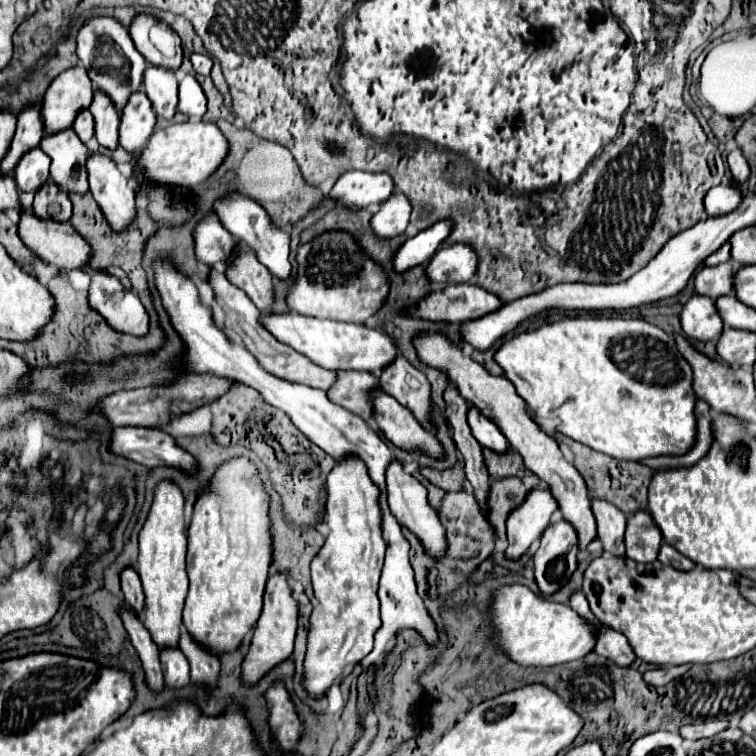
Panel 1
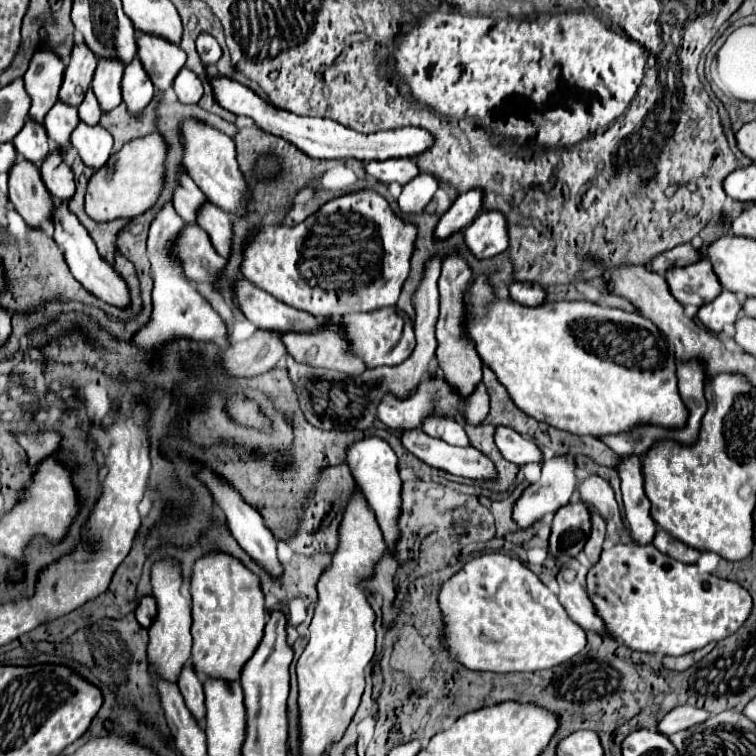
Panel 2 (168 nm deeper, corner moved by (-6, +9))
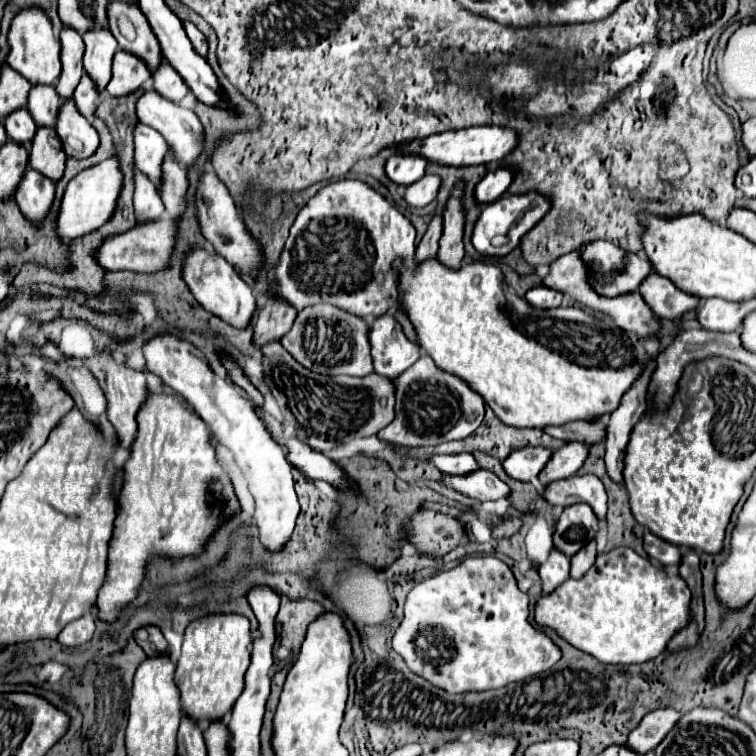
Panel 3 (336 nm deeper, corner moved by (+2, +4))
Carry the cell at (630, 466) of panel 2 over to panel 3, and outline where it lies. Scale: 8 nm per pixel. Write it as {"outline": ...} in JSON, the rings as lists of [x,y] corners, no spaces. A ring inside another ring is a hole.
{"outline":[[[655,362],[647,366],[645,374],[633,384],[633,388],[623,396],[619,408],[609,416],[607,424],[607,452],[605,452],[605,466],[607,474],[615,484],[623,484],[623,466],[625,466],[625,446],[629,442],[629,434],[633,426],[641,420],[645,410],[645,392],[655,370]]]}

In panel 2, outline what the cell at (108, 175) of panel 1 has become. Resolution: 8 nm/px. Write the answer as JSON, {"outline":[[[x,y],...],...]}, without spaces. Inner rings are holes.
{"outline":[[[79,121],[69,141],[79,151],[79,157],[83,159],[83,163],[93,169],[103,167],[113,153],[113,137],[101,125],[91,127]]]}

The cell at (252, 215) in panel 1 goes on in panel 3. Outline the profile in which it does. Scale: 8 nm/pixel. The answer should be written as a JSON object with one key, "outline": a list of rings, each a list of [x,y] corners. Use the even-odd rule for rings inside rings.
{"outline":[[[149,88],[137,102],[137,116],[139,116],[139,122],[143,122],[143,124],[151,126],[153,130],[159,130],[159,134],[163,134],[169,150],[173,152],[175,162],[181,168],[187,170],[193,164],[197,164],[201,150],[203,150],[203,144],[205,144],[205,130],[203,130],[199,118],[191,110],[183,108],[181,104],[173,104],[173,102],[165,100],[153,88]]]}

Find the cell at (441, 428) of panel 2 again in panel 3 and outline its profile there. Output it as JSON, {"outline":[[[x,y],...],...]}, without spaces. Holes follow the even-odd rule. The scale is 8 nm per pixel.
{"outline":[[[435,454],[431,462],[441,472],[449,472],[449,474],[467,474],[479,468],[471,454]]]}

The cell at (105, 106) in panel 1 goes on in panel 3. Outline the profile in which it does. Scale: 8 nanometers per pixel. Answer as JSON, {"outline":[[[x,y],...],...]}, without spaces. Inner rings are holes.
{"outline":[[[107,28],[87,32],[83,36],[83,42],[85,42],[85,56],[83,56],[85,72],[91,76],[95,88],[101,94],[105,92],[107,82],[111,80],[111,66],[113,66],[117,42]]]}

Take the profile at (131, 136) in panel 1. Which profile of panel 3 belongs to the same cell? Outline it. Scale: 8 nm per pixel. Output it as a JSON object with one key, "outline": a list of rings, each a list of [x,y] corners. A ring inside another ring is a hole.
{"outline":[[[117,50],[113,58],[113,76],[107,84],[107,92],[115,98],[121,98],[123,94],[131,94],[137,88],[141,88],[141,84],[145,84],[149,76],[149,68],[139,58],[123,50]]]}

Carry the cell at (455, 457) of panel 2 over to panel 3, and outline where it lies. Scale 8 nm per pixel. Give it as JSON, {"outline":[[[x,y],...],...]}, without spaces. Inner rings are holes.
{"outline":[[[473,470],[471,474],[441,474],[441,482],[449,488],[453,488],[455,492],[469,496],[477,502],[485,502],[485,500],[499,500],[499,498],[507,498],[509,496],[509,486],[505,482],[501,482],[493,472],[489,470]]]}

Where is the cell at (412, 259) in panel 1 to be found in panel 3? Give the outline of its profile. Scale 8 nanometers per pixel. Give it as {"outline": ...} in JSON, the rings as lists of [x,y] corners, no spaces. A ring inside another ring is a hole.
{"outline":[[[497,168],[487,172],[487,176],[477,184],[475,188],[475,202],[477,204],[489,204],[495,202],[503,190],[507,190],[507,186],[513,180],[513,172],[509,168]]]}

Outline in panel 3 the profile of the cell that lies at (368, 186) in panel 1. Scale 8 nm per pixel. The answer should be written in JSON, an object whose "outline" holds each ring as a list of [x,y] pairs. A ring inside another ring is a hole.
{"outline":[[[393,154],[385,164],[385,174],[399,186],[409,186],[425,174],[427,160],[413,154]]]}

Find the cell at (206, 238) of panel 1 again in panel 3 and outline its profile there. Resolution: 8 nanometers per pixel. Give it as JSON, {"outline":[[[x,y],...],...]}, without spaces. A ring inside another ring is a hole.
{"outline":[[[145,124],[135,126],[135,166],[151,178],[157,192],[163,188],[163,160],[167,156],[167,144],[159,132]]]}

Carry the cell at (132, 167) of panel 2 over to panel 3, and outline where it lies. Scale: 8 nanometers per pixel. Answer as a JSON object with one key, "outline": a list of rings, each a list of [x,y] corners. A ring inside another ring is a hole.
{"outline":[[[111,156],[91,168],[81,170],[65,190],[59,210],[59,234],[63,238],[79,238],[95,232],[99,226],[111,220],[111,214],[115,214],[121,190],[123,190],[123,172],[117,156]]]}

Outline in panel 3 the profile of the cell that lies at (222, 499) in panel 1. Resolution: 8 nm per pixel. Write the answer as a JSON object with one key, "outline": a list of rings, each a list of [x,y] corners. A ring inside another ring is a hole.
{"outline":[[[209,614],[189,622],[177,662],[175,684],[181,690],[183,710],[191,718],[211,722],[233,708],[243,692],[243,676],[251,664],[251,644],[251,622],[243,614]]]}

